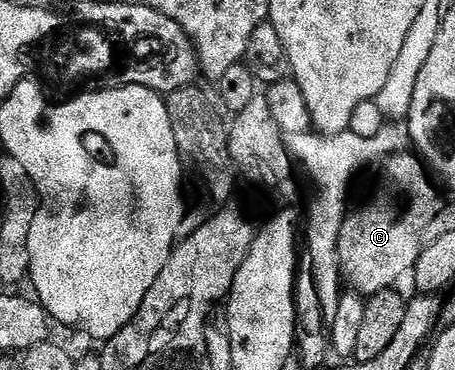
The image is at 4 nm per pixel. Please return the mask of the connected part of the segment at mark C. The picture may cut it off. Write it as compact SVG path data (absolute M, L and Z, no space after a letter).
M396 153L382 160L383 184L376 189L375 195L371 195L359 208L352 210L347 220L341 225L339 234L339 268L343 271L346 286L352 292L364 297L370 297L381 293L387 288L394 288L398 279L403 274L414 272L415 262L419 259L419 253L425 244L423 231L433 221L431 216L431 186L432 180L425 170L424 164L415 159L407 159L403 163L402 154Z

